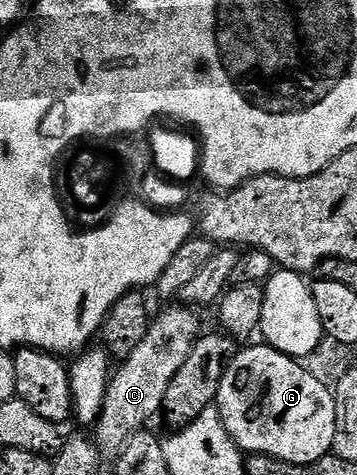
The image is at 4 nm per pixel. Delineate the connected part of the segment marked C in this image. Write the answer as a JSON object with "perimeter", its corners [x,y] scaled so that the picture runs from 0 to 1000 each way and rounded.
{"perimeter":[[[496,644],[476,648],[429,667],[420,693],[392,720],[381,737],[356,749],[353,758],[328,768],[325,781],[311,789],[308,813],[297,823],[297,838],[286,867],[275,874],[275,888],[261,903],[275,935],[297,952],[328,956],[364,920],[401,907],[409,893],[431,874],[454,867],[459,829],[471,829],[471,811],[482,796],[515,771],[527,745],[538,745],[538,728],[557,707],[569,705],[571,688],[555,676],[541,646]]]}

